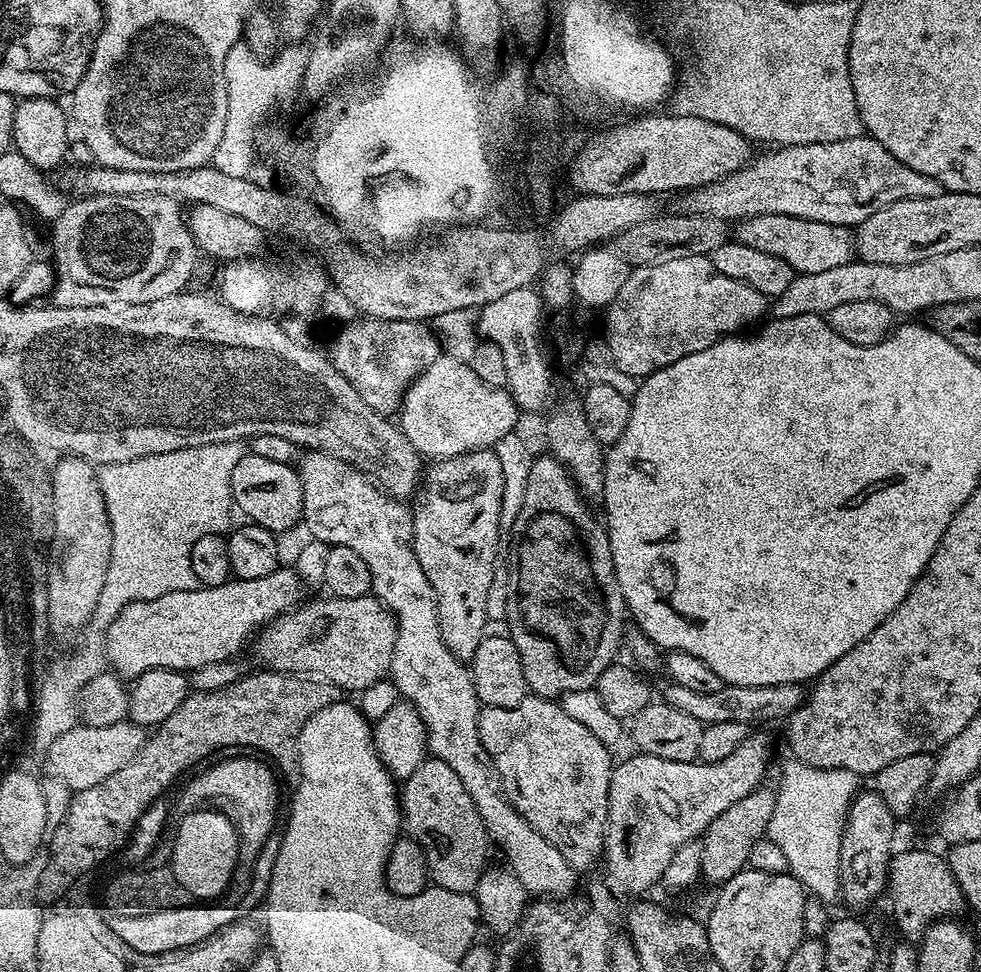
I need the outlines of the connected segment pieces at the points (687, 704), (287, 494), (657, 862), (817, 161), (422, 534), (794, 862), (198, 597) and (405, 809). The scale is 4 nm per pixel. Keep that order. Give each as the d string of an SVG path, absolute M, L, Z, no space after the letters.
M665 683L663 703L674 706L674 710L682 710L682 714L690 714L690 718L698 718L702 725L718 722L742 722L749 726L760 726L763 720L780 720L792 715L806 699L804 684L775 684L774 686L734 686L725 684L722 690L714 694L701 694L690 690L687 686Z
M244 455L230 474L233 505L251 523L270 530L273 534L288 532L295 524L301 523L304 515L304 495L300 473L293 465L270 462L270 458Z
M764 730L753 731L739 746L734 754L722 758L722 762L706 764L691 760L690 762L670 762L670 758L658 758L635 754L629 760L615 765L610 778L608 791L608 831L604 833L604 884L616 896L632 896L640 898L657 883L663 881L666 866L670 866L670 858L678 850L678 846L686 846L686 842L698 840L704 832L722 814L722 810L730 810L734 802L742 802L746 794L765 783L764 771L768 768L768 736Z
M867 134L825 144L786 144L761 152L764 153L761 156L759 153L734 174L684 192L679 197L679 211L706 214L729 222L739 222L758 214L790 214L794 218L810 218L814 222L855 226L870 218L870 214L894 202L910 198L934 198L944 193L943 186L934 182L934 178L926 178L926 174L910 170L906 162L898 162L898 158L894 158L894 154L890 154L882 142Z
M481 450L478 452L467 452L461 456L451 456L448 460L437 460L429 463L426 471L423 473L422 487L415 493L414 501L416 500L416 508L411 509L412 514L412 529L414 530L414 554L418 554L418 566L422 566L422 574L426 574L426 578L430 582L430 586L436 595L436 605L438 606L438 622L442 630L442 642L446 642L446 646L450 650L450 654L454 654L454 658L470 662L474 658L474 654L478 650L478 646L484 641L486 629L484 627L490 624L488 619L488 595L490 594L490 586L492 579L496 576L498 565L496 560L496 547L500 544L500 532L502 525L500 522L500 506L503 498L503 474L502 467L495 451Z
M791 762L775 789L774 814L770 814L767 839L784 851L788 872L815 899L832 902L840 896L840 847L848 808L858 791L858 777L845 768L815 768Z
M291 567L276 568L266 578L237 580L229 578L222 586L213 588L199 587L194 590L178 590L162 594L153 600L139 600L127 604L110 625L106 633L106 660L121 677L135 678L146 674L146 670L169 668L187 673L206 666L208 663L231 660L244 648L244 643L251 641L271 620L277 620L284 612L301 603L301 576Z
M426 758L418 766L418 770L414 770L414 774L410 774L407 780L403 781L398 795L402 805L403 827L407 835L416 840L426 854L431 883L445 892L475 893L482 874L490 864L488 861L490 841L483 818L478 814L470 794L466 794L466 786L462 786L462 778L458 778L458 774L454 774L454 770L446 766L446 762Z

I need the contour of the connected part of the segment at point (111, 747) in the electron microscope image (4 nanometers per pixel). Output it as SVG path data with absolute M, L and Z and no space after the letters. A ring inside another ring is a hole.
M126 719L114 726L90 726L81 723L75 728L66 730L47 748L49 777L55 778L73 793L90 790L90 786L98 786L98 782L110 778L117 770L122 770L126 762L130 762L140 753L146 739L145 729Z

